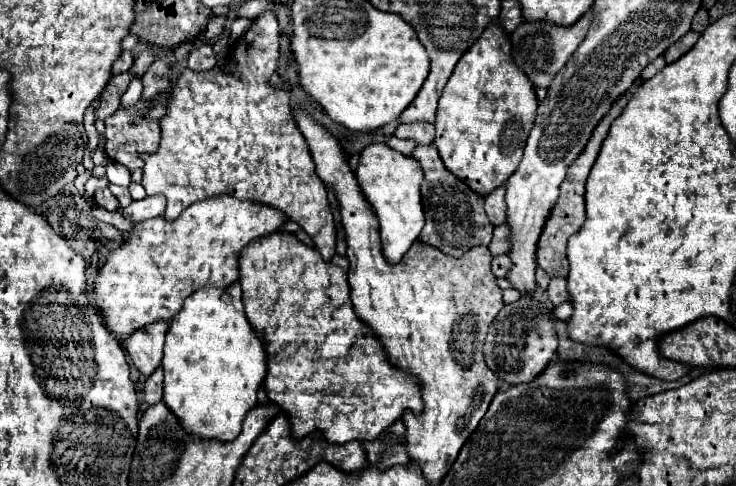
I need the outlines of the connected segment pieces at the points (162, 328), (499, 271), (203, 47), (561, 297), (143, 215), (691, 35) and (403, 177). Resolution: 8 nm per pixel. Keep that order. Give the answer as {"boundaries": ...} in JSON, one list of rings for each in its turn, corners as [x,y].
{"boundaries":[[[[166,322],[148,324],[134,334],[130,334],[124,342],[134,366],[140,370],[140,374],[150,376],[162,360],[162,348],[164,348],[164,336],[166,336]]],[[[506,254],[494,256],[494,260],[492,260],[492,274],[496,274],[496,278],[504,278],[508,270],[510,270],[510,258]]],[[[200,44],[188,54],[188,68],[194,72],[208,72],[216,66],[216,56],[210,44]]],[[[552,278],[550,286],[548,286],[548,298],[554,306],[562,304],[568,300],[568,292],[566,292],[566,280],[564,278]]],[[[146,196],[146,198],[134,200],[130,206],[122,208],[122,216],[128,218],[130,222],[138,224],[138,222],[160,216],[164,212],[164,208],[166,208],[164,196]]],[[[688,32],[684,38],[680,38],[676,44],[672,44],[672,46],[664,52],[664,60],[666,60],[668,64],[672,64],[672,62],[678,60],[680,56],[684,56],[684,54],[696,44],[696,40],[698,40],[698,34],[696,34],[696,32]]],[[[372,144],[360,152],[354,176],[380,222],[382,254],[388,264],[398,264],[416,242],[424,226],[424,210],[420,204],[420,164],[416,164],[416,160],[410,160],[410,156],[390,150],[384,144]]]]}

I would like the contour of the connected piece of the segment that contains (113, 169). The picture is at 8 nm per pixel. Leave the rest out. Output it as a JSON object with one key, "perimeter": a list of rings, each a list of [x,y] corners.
{"perimeter":[[[110,162],[106,166],[106,176],[112,184],[118,184],[118,186],[124,186],[128,188],[130,186],[130,170],[124,168],[122,164],[116,164],[116,162]]]}

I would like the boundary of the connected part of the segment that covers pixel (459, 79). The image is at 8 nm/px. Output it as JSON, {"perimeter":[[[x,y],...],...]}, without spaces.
{"perimeter":[[[494,22],[456,64],[440,96],[434,146],[454,176],[466,182],[478,196],[488,196],[518,168],[536,108],[538,100],[532,84],[512,64],[508,34],[500,22]]]}

